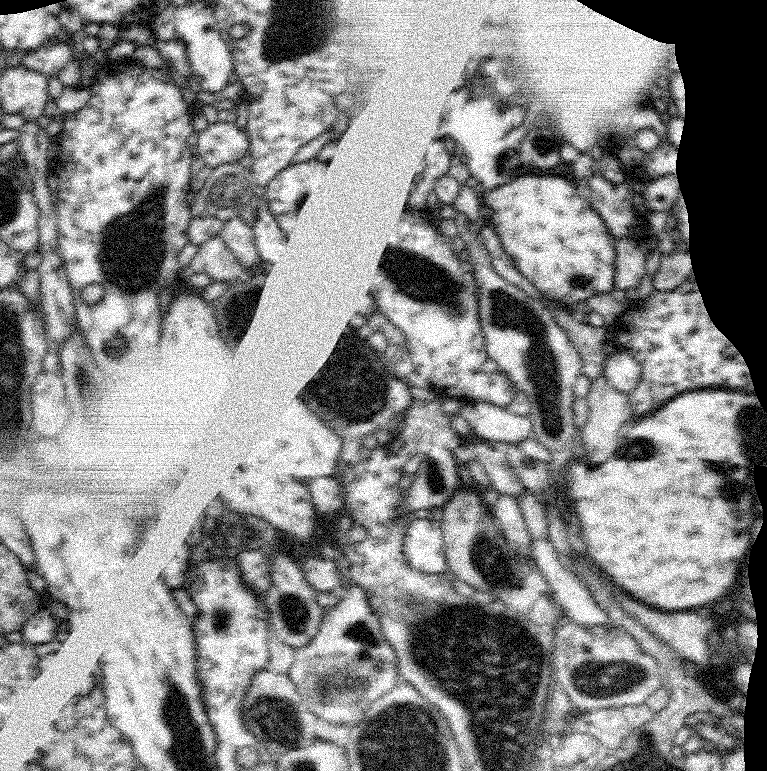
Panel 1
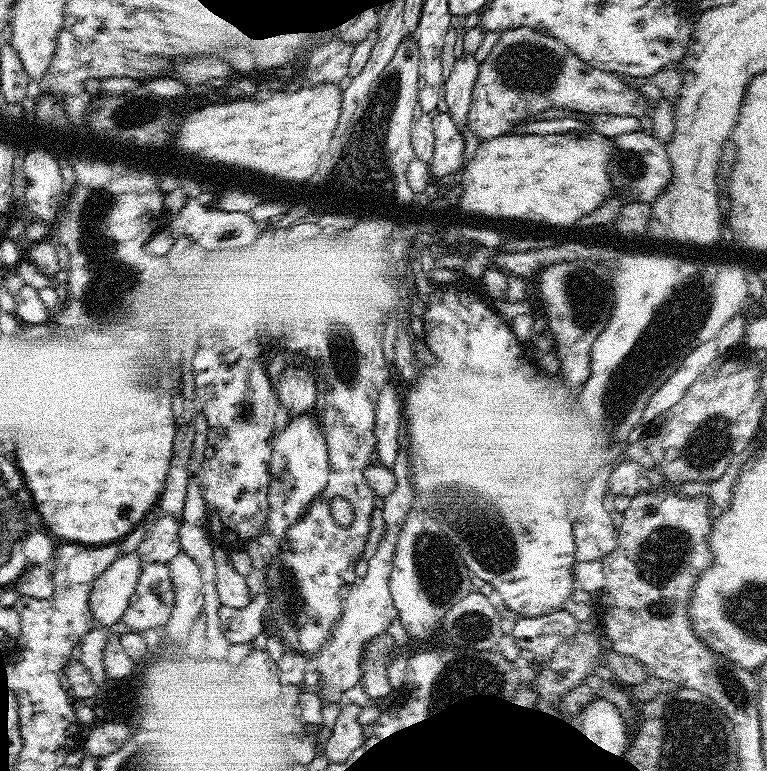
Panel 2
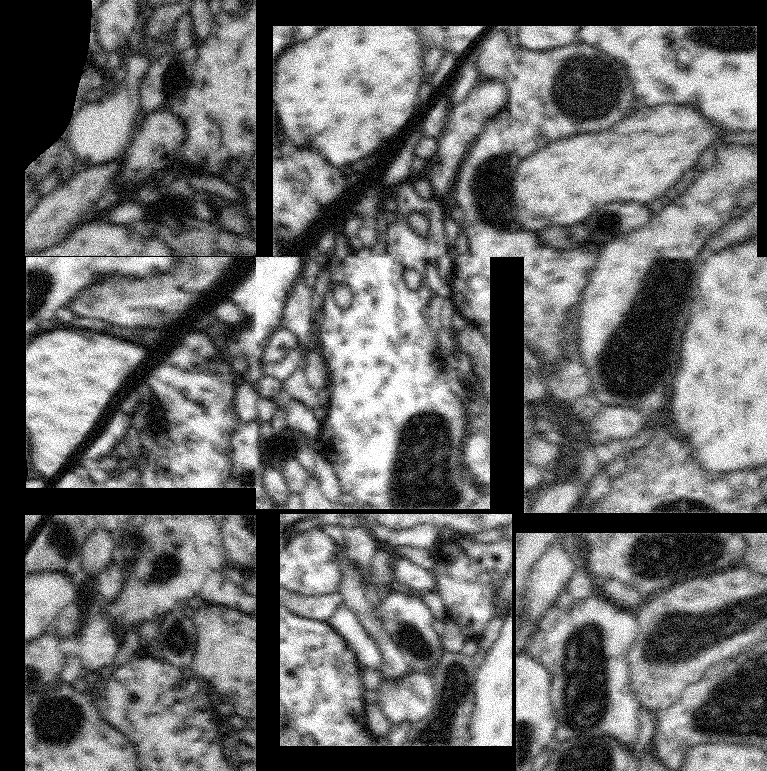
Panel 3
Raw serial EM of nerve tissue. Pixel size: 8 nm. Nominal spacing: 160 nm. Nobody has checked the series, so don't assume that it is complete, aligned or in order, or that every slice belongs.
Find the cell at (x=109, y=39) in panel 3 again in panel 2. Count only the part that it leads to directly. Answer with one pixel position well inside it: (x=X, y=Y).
(x=38, y=15)

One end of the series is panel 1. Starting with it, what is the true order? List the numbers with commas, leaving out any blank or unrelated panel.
1, 2, 3

